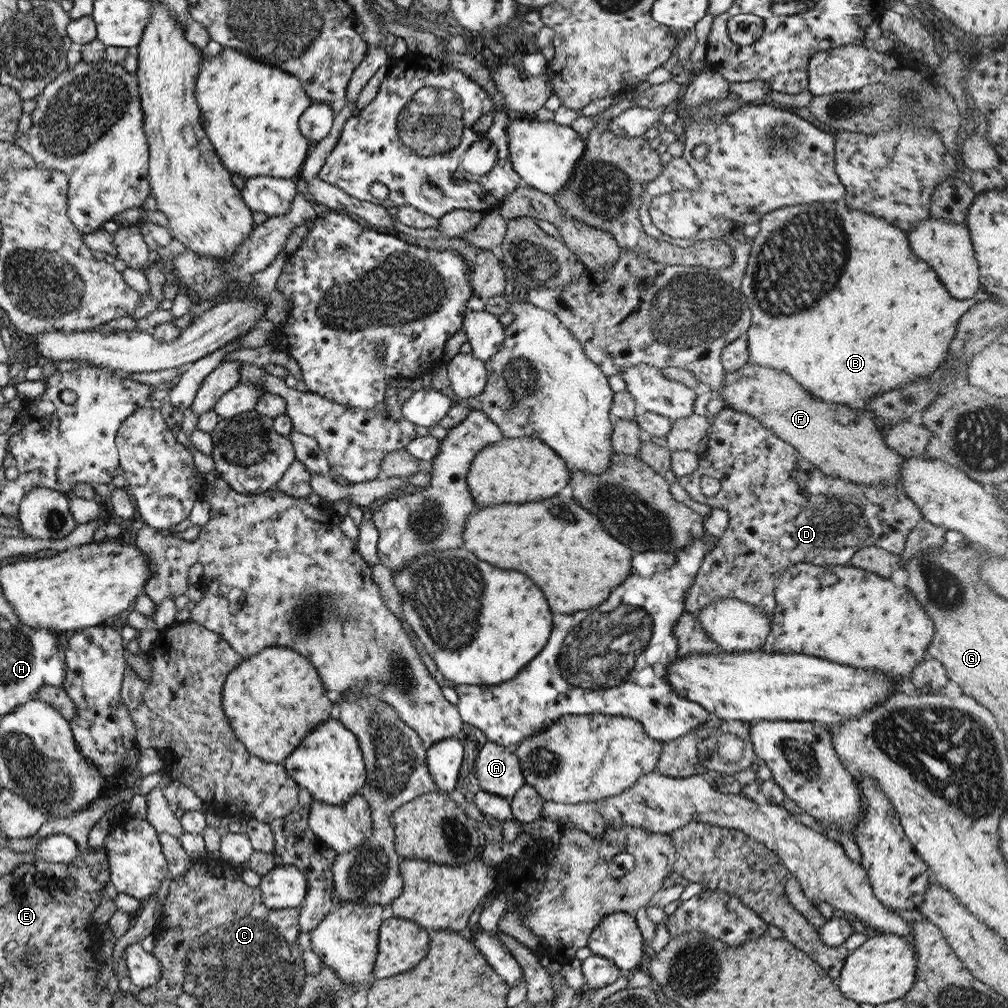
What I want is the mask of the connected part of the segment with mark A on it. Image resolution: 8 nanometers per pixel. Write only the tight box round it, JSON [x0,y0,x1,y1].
[474,742,524,799]

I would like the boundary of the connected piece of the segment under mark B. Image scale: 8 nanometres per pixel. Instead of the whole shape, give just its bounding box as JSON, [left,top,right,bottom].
[740,201,978,413]

